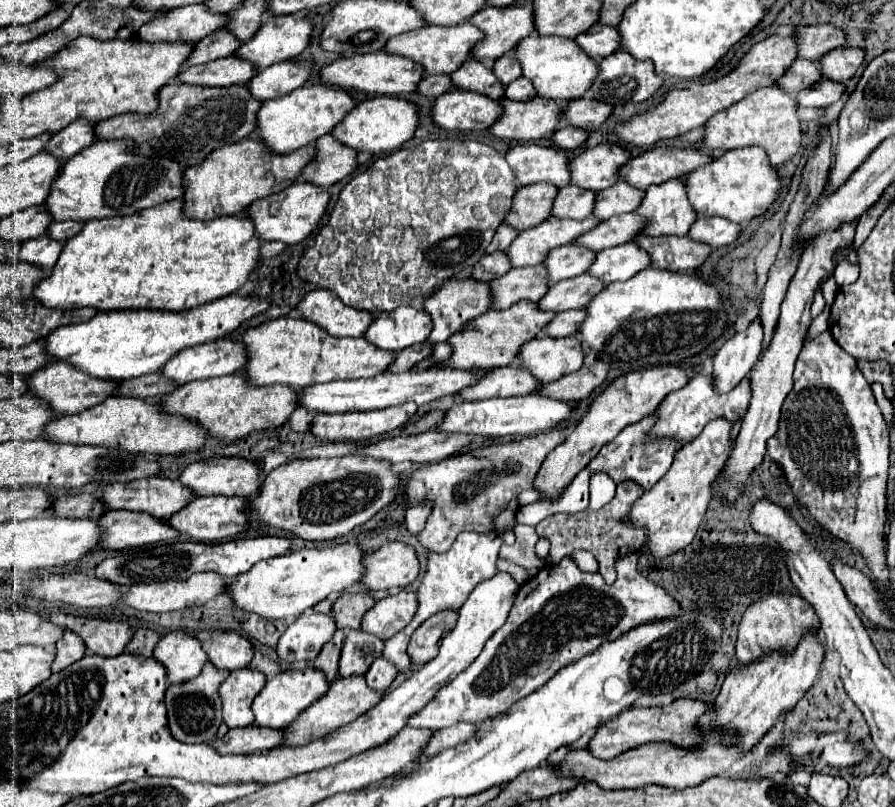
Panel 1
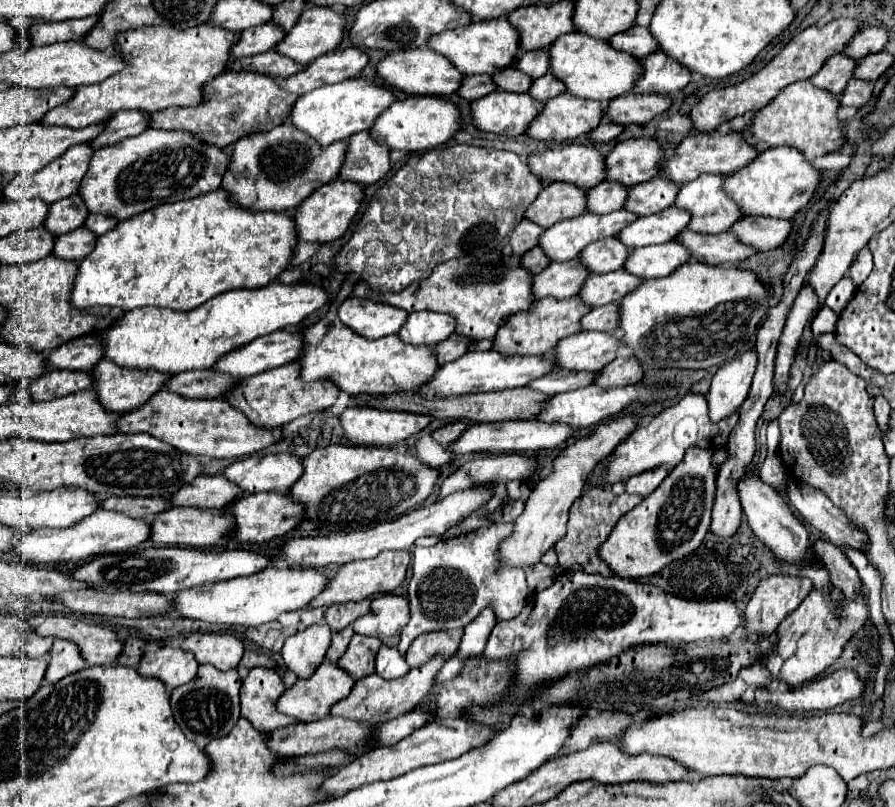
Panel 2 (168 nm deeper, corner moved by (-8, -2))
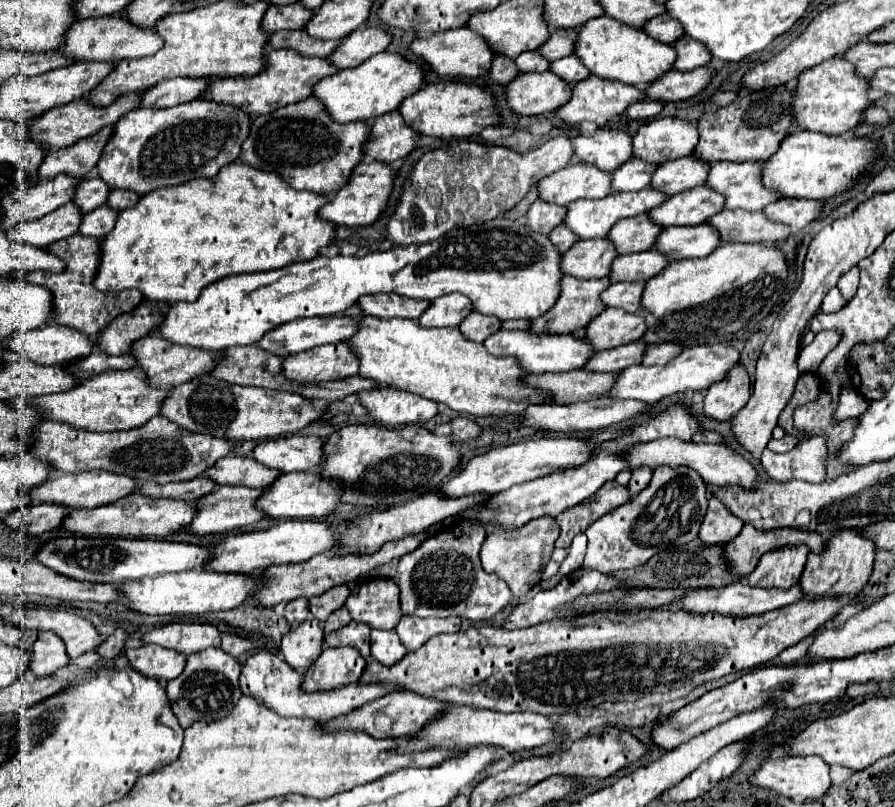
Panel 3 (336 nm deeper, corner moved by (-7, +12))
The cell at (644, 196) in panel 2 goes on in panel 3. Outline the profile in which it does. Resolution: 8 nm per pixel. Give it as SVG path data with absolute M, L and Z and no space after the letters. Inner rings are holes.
M681 157L659 165L657 173L653 173L651 187L663 191L665 195L675 195L693 187L699 187L707 181L711 165L699 161L697 157Z

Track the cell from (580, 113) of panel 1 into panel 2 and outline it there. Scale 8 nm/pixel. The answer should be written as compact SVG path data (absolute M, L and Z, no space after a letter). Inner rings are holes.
M622 95L608 101L604 115L608 121L618 125L646 123L654 115L666 111L668 105L670 99L662 95Z

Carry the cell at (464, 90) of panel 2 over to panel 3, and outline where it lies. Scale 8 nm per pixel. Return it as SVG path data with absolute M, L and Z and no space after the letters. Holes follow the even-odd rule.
M497 55L497 57L493 59L493 67L491 67L491 71L489 71L489 75L493 77L493 81L497 81L497 83L501 83L501 85L511 83L519 73L521 73L521 71L517 69L515 59L505 57L505 55Z

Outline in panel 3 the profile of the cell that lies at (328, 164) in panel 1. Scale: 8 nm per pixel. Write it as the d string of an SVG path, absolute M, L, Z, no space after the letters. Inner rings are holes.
M391 111L373 121L373 133L365 145L363 161L393 163L407 157L417 147L421 135L411 129L399 115L401 113Z

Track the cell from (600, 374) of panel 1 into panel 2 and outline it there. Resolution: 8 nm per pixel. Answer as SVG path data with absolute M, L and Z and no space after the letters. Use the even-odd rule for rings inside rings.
M620 346L614 361L598 371L592 385L602 389L626 387L638 383L642 379L642 373L644 371L640 367L640 361L634 357L633 351L626 346Z

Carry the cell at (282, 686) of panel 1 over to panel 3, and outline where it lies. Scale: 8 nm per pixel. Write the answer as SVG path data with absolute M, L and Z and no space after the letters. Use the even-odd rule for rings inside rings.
M327 647L309 667L303 689L319 691L319 689L337 689L339 685L357 683L363 675L367 661L361 657L355 647Z

